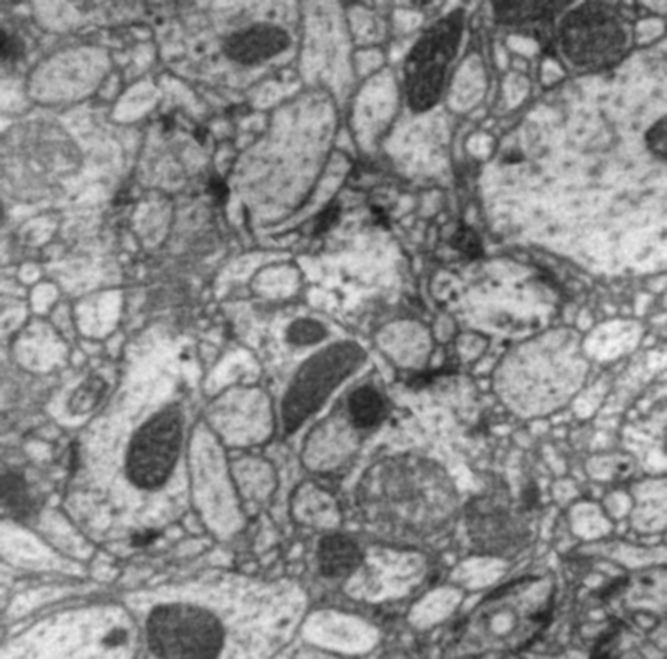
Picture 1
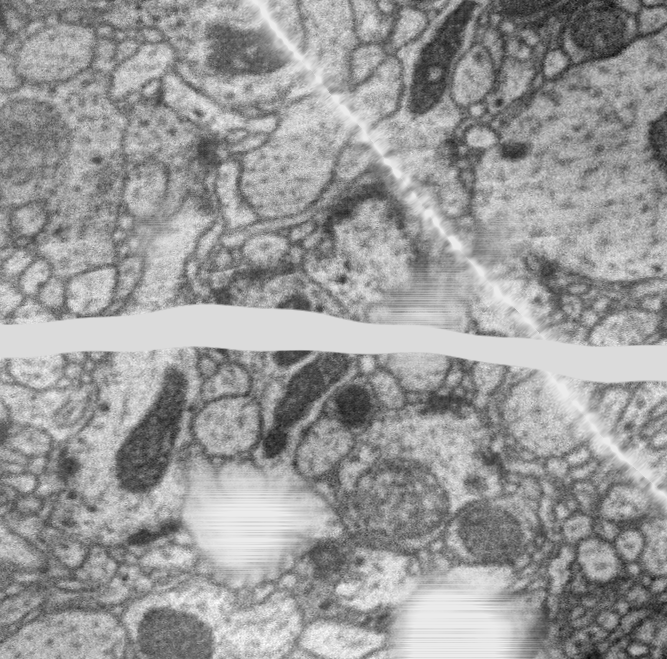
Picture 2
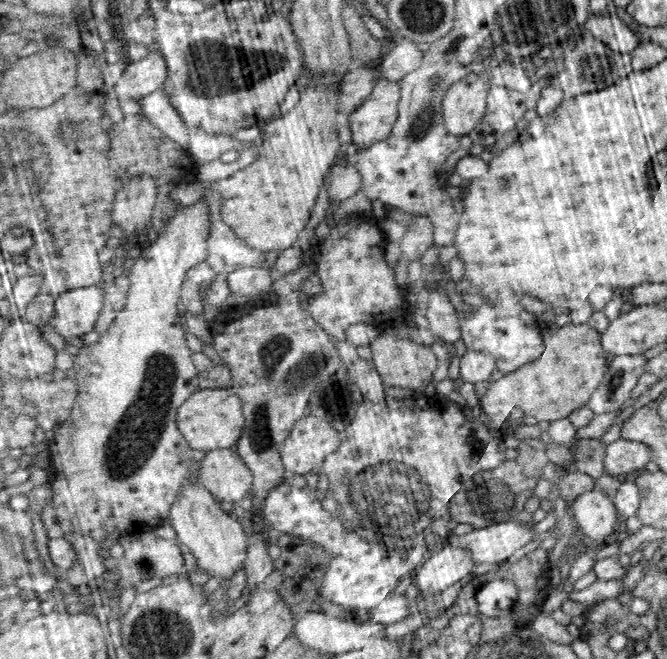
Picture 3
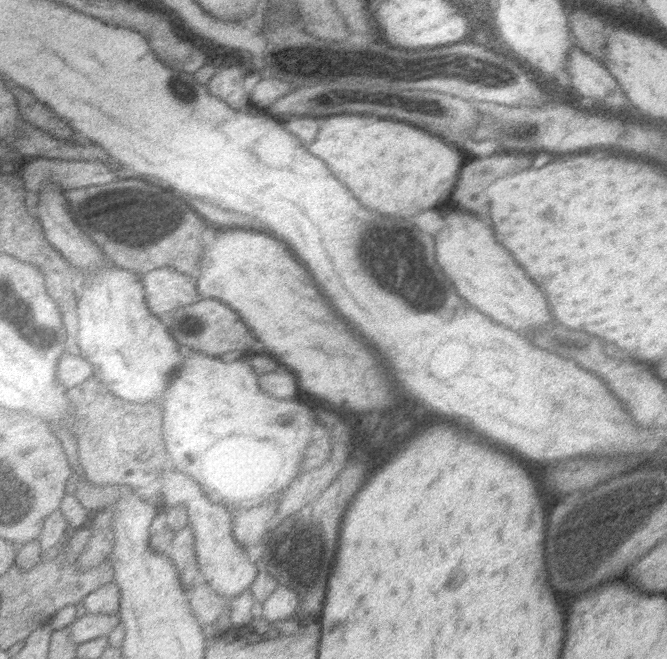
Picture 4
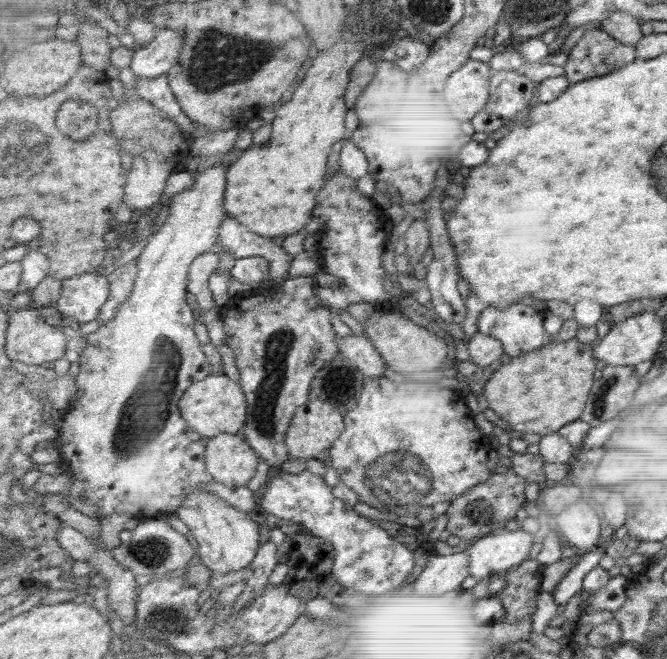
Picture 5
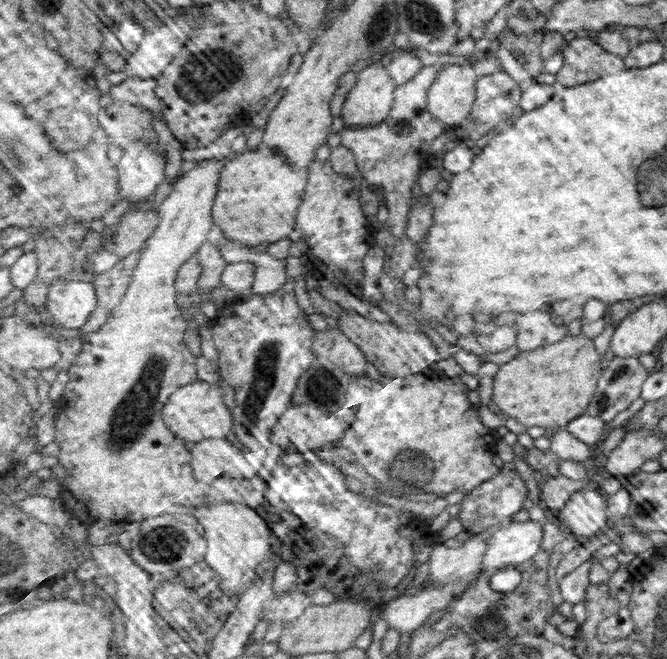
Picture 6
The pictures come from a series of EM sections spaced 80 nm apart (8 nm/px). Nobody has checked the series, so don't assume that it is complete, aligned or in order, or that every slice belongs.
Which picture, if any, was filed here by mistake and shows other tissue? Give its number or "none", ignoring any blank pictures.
4

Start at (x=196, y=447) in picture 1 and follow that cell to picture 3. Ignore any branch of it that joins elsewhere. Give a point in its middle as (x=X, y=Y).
(x=217, y=540)

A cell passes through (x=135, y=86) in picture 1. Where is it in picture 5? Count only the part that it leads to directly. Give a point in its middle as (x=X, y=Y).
(x=157, y=59)

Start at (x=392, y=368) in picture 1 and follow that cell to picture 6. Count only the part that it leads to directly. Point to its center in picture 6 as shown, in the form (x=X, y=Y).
(x=334, y=345)

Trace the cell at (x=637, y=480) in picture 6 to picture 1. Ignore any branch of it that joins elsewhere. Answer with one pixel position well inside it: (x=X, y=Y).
(x=657, y=499)

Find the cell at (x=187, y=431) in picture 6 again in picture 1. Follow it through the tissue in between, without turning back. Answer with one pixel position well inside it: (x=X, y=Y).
(x=244, y=417)

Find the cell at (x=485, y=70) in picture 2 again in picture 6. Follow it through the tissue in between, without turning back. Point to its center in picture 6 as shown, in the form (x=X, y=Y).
(x=452, y=98)

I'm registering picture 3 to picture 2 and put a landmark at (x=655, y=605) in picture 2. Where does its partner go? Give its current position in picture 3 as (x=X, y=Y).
(x=658, y=561)

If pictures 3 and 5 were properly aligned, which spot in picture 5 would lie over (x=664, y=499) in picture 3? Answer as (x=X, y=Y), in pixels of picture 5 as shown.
(x=656, y=512)

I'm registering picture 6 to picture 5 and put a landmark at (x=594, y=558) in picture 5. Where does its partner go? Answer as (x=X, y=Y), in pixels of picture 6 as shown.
(x=604, y=551)

